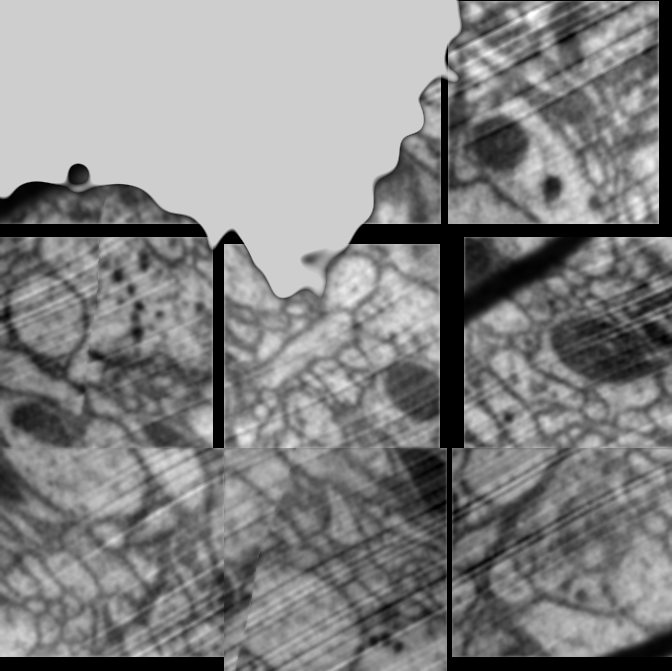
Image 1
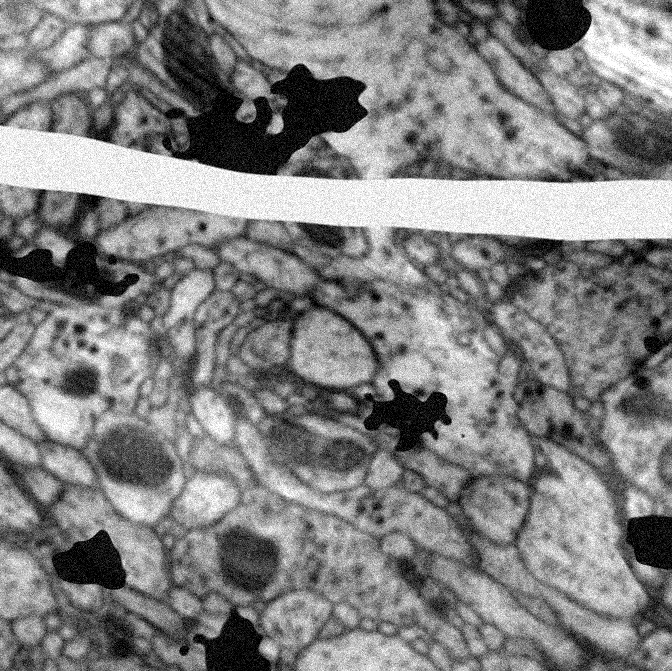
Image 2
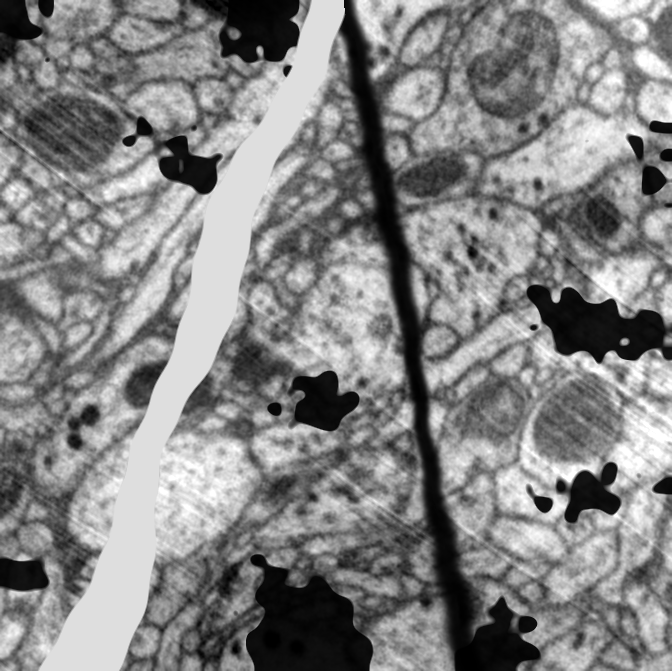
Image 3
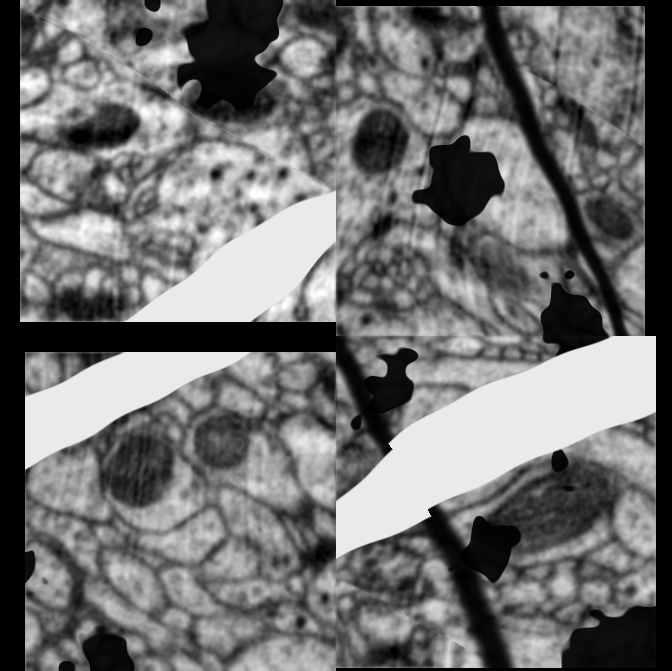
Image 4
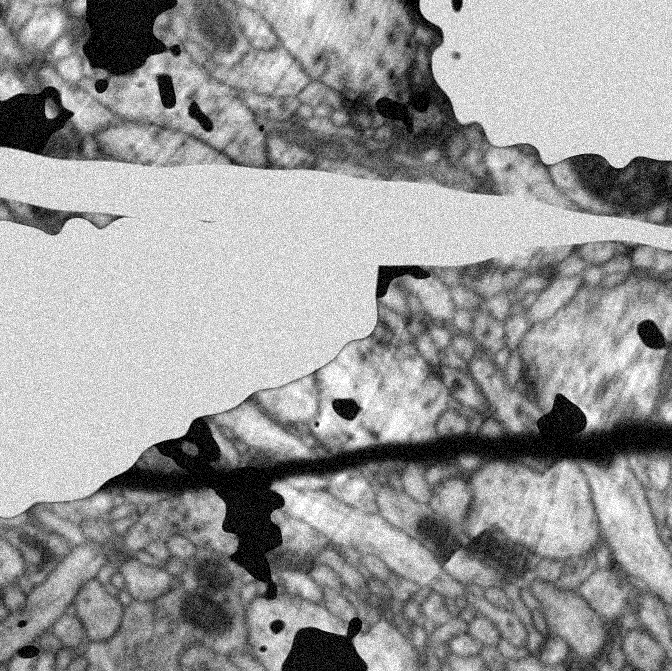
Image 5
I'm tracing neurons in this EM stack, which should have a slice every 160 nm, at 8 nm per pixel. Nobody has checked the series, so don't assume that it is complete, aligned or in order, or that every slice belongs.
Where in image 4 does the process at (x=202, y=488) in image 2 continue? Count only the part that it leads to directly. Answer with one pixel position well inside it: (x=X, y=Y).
(x=188, y=546)

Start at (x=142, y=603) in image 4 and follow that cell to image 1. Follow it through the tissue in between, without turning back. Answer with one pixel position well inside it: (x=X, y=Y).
(x=335, y=375)

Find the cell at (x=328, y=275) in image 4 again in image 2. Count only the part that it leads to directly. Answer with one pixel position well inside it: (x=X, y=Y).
(x=334, y=357)

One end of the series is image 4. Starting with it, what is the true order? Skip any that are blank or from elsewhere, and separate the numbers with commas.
4, 3, 1, 5, 2

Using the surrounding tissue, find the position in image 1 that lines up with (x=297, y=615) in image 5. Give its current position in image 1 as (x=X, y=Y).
(x=293, y=593)

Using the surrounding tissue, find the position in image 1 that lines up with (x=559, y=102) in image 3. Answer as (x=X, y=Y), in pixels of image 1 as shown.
(x=550, y=577)

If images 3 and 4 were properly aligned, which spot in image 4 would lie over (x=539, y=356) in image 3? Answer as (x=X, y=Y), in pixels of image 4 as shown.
(x=184, y=399)

